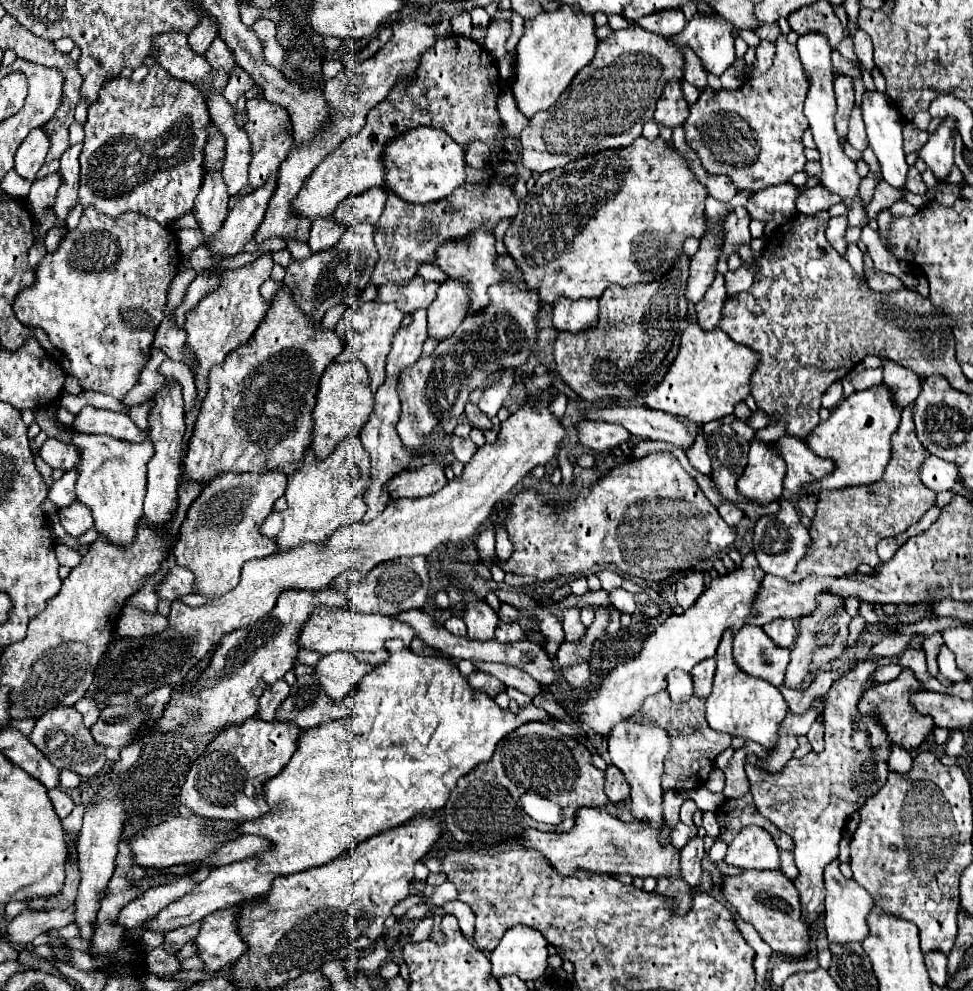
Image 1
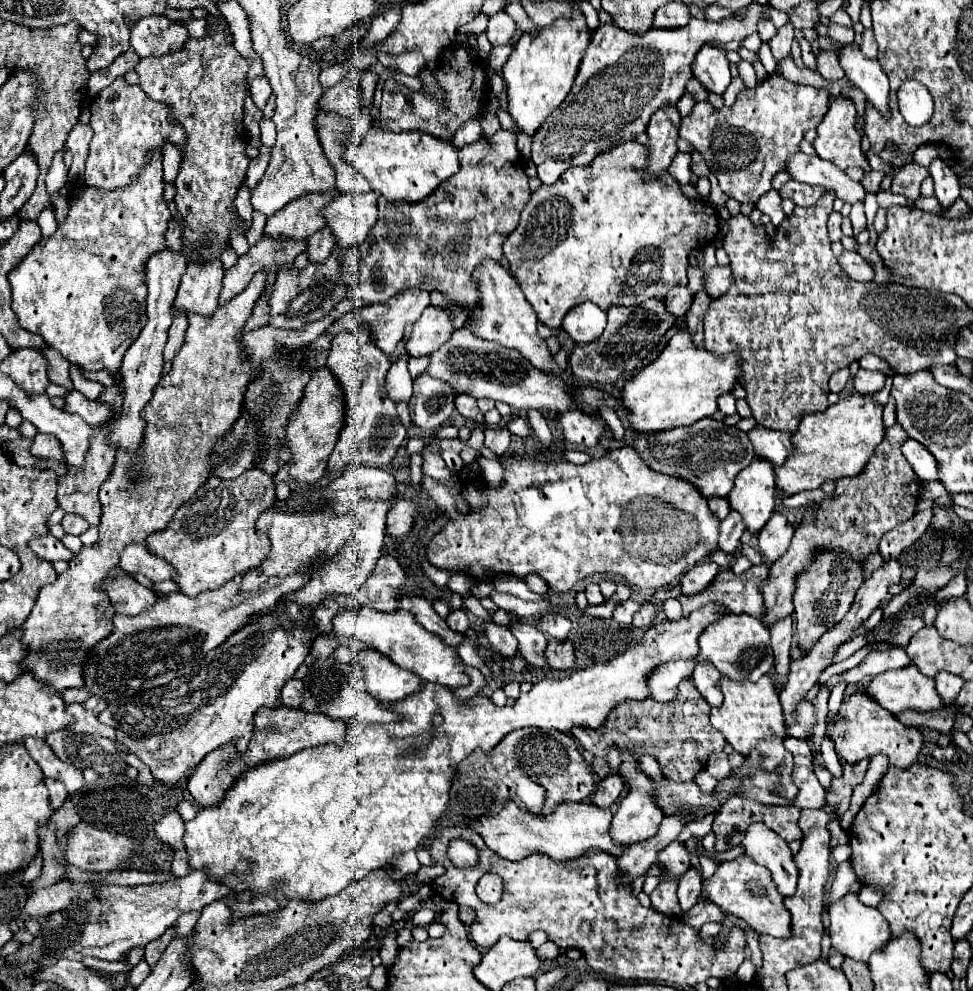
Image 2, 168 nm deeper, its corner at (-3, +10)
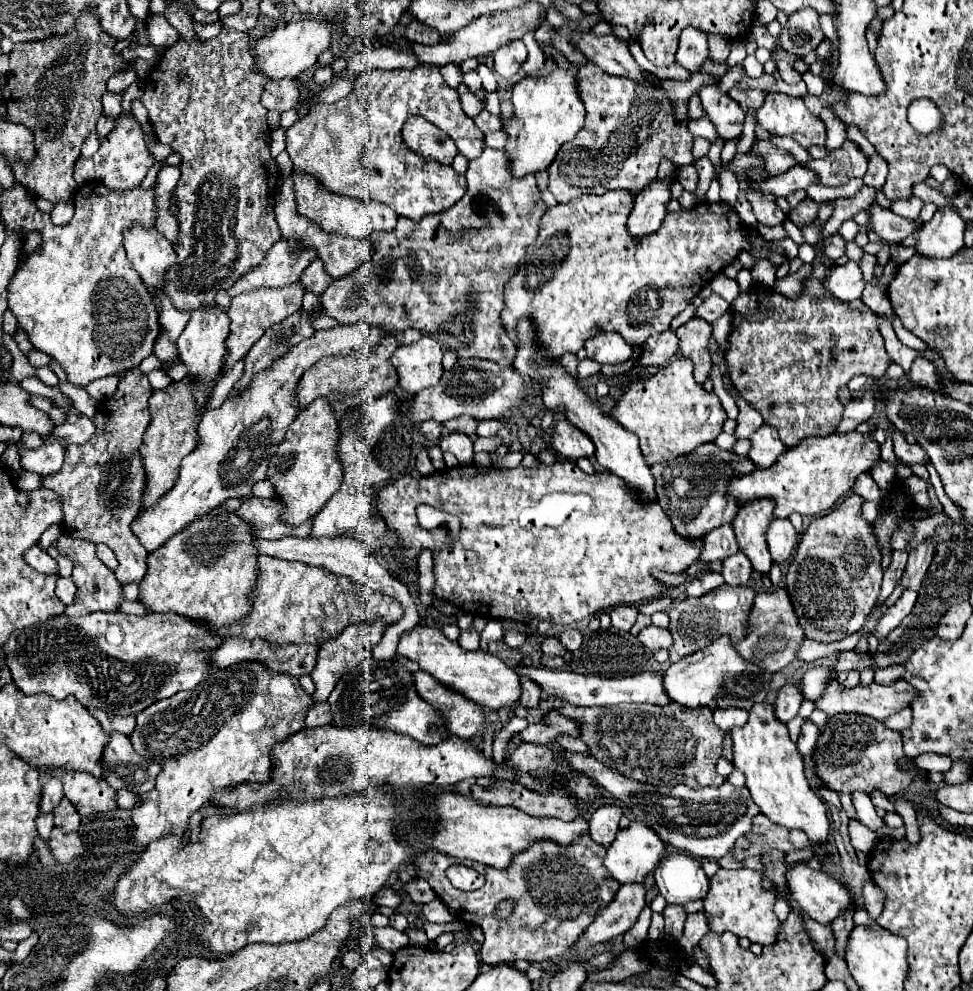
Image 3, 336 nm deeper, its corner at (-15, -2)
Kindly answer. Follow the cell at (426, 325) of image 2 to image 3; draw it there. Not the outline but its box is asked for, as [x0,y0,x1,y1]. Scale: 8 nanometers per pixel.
[390,336,442,392]

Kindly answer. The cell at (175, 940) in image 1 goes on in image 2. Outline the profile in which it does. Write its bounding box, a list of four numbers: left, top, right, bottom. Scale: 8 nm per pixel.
[144,926,174,968]

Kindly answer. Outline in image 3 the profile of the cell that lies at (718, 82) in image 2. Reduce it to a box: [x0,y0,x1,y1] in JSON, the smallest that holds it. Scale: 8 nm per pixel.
[698,82,744,140]

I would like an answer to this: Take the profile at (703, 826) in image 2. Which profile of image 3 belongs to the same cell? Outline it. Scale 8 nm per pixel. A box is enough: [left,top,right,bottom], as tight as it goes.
[604,824,670,882]

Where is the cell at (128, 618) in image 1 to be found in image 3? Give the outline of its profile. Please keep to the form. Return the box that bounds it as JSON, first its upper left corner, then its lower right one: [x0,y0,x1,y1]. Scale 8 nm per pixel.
[58,534,124,616]

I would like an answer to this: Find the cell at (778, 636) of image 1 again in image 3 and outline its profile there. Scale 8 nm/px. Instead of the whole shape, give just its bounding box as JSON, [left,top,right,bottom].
[774,680,804,722]

